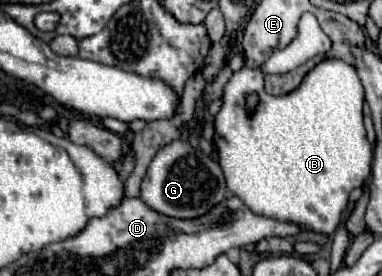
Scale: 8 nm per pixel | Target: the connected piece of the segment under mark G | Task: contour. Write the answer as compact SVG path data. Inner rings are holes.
M175 140L161 148L149 164L141 182L141 200L155 212L171 218L193 220L205 216L213 206L225 200L225 178L221 166L199 148Z

